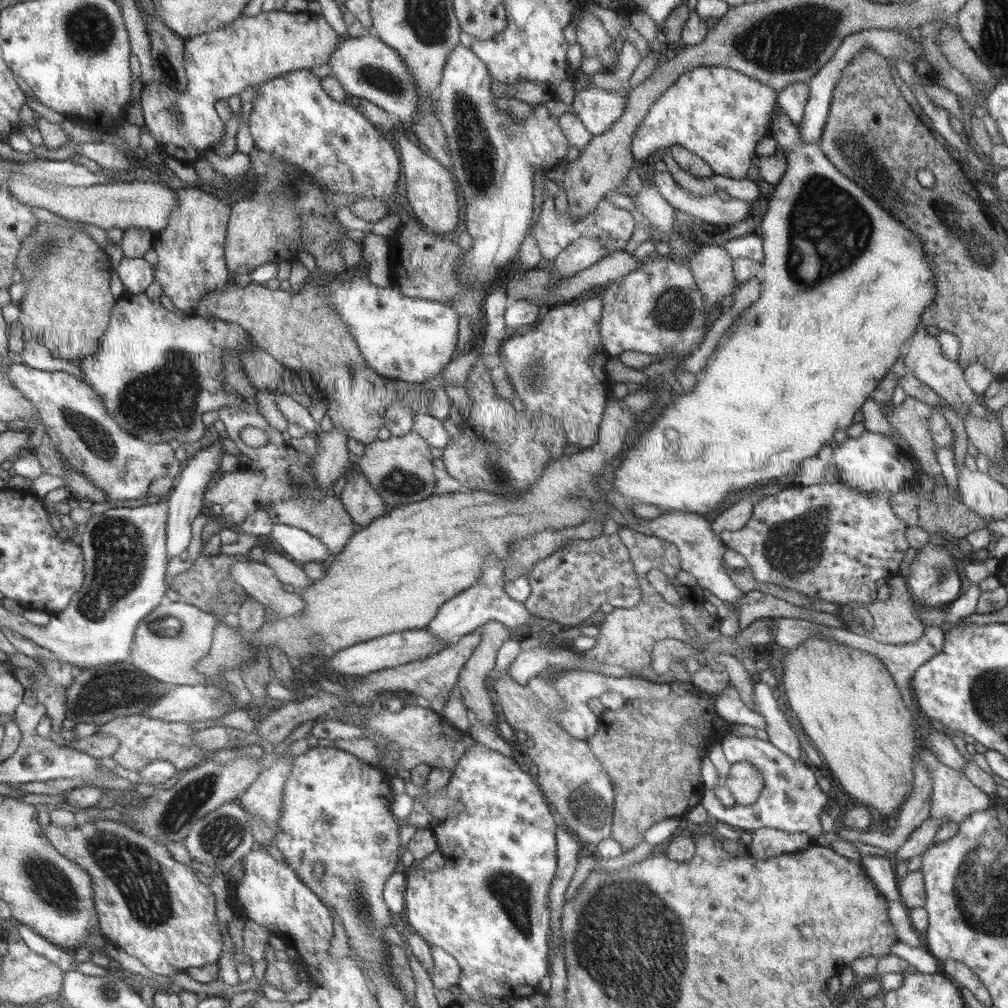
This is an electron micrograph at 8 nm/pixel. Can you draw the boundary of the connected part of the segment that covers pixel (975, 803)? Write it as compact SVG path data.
M924 744L922 745L921 754L919 760L926 764L926 768L930 772L930 780L932 780L930 817L943 821L950 820L960 824L966 817L977 814L978 811L985 811L990 805L994 804L994 800L981 788L978 788L964 772L956 771L950 768L949 765L942 764L942 761L937 759L937 755Z

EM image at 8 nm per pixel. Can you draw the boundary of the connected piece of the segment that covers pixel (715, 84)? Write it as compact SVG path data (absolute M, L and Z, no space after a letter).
M723 66L693 68L680 75L650 107L633 138L635 162L644 162L658 148L680 145L706 161L714 174L747 178L756 145L762 138L772 136L776 107L777 92L754 77Z

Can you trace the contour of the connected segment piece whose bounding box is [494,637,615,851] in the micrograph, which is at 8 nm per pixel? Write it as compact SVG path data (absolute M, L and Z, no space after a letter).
M510 637L497 654L498 679L494 690L499 696L504 719L513 730L524 730L534 741L532 748L523 748L521 753L537 766L538 784L541 784L546 800L559 821L578 837L585 851L594 851L598 844L612 836L615 785L589 742L566 732L537 704L542 701L548 707L560 709L564 705L562 694L544 680L534 679L526 685L518 684L506 671L520 654L521 642L521 639Z

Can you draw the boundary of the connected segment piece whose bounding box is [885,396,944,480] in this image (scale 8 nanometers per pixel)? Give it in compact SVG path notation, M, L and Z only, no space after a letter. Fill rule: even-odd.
M907 396L903 404L894 405L886 412L888 425L908 442L916 460L922 463L922 472L936 479L944 479L941 466L934 453L935 444L929 432L931 407L916 398Z

